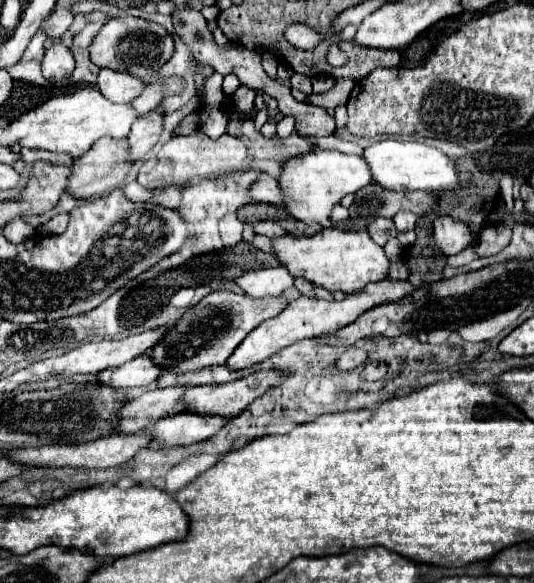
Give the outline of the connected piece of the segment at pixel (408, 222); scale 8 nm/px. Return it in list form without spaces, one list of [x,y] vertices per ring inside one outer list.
[[[398,212],[394,216],[394,224],[396,224],[396,230],[398,232],[406,232],[406,230],[414,230],[414,224],[416,224],[416,214],[412,212]]]

